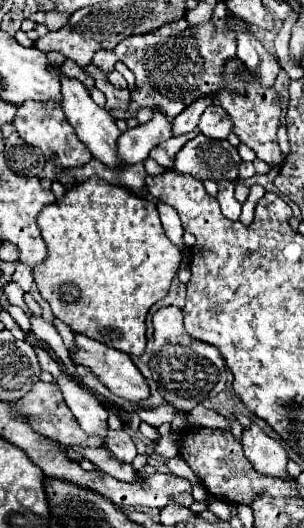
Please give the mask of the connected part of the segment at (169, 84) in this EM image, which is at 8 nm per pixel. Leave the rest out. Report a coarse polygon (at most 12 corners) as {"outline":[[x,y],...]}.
{"outline":[[168,23],[114,49],[136,73],[128,113],[176,117],[216,95],[236,33]]}

